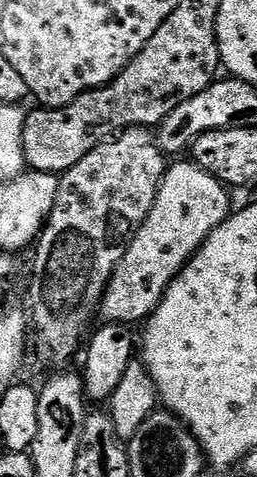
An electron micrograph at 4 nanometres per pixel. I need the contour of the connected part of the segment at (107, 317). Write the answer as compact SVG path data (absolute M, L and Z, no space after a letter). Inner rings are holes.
M175 160L167 167L159 185L157 196L153 200L153 208L141 224L137 236L129 244L125 256L117 264L113 276L103 293L103 301L99 303L99 314L107 324L146 323L153 311L161 304L171 281L187 267L187 262L203 246L204 240L212 234L221 223L232 213L231 198L228 187L217 181L209 172L205 172L190 160Z

